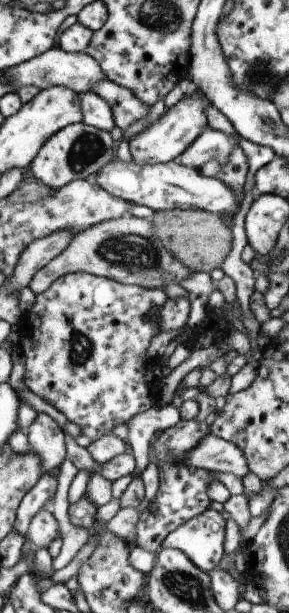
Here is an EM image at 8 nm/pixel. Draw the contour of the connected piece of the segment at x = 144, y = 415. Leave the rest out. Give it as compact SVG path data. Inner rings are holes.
M171 404L149 407L136 413L126 421L128 443L135 458L135 471L143 471L147 465L149 439L155 431L163 431L173 427L180 420L178 409Z

